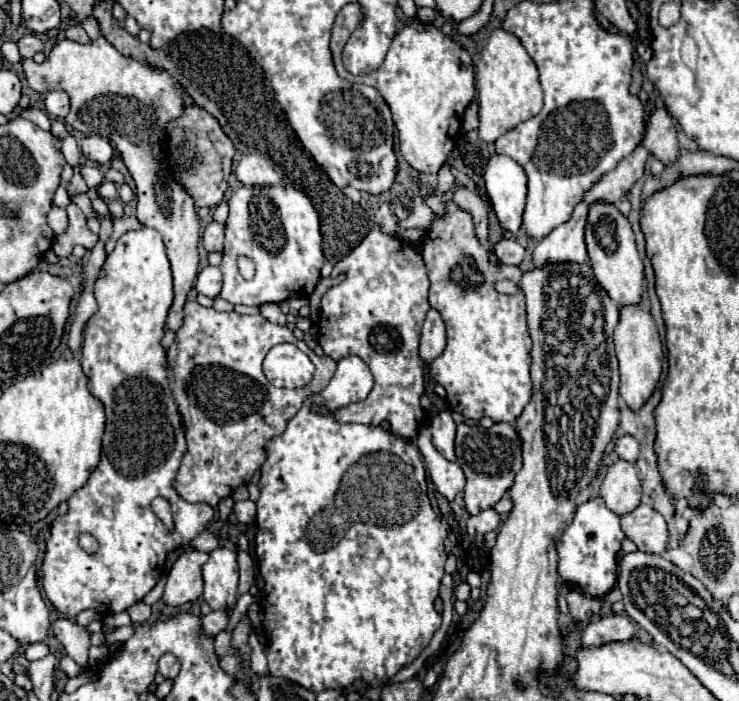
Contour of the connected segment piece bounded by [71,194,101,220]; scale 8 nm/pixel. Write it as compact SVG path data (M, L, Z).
M73 194L73 196L71 196L71 202L73 202L73 204L77 204L77 206L83 210L83 214L85 214L87 218L97 218L97 220L101 220L101 216L97 216L97 214L93 212L91 202L89 202L87 194Z

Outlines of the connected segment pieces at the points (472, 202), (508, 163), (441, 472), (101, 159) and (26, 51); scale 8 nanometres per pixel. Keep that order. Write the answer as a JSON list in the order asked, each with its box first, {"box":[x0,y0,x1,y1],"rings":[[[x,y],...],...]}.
[{"box":[453,186,497,260],"rings":[[[457,186],[457,188],[455,188],[453,200],[455,200],[461,208],[465,208],[465,210],[469,210],[469,212],[473,214],[473,222],[475,222],[475,232],[477,232],[477,236],[481,238],[483,246],[491,252],[491,260],[497,260],[495,254],[493,254],[493,248],[491,248],[489,240],[487,240],[487,202],[481,200],[481,196],[479,196],[477,192],[473,192],[473,190],[465,188],[465,186]]]},{"box":[485,154,527,232],"rings":[[[493,154],[485,170],[487,196],[501,226],[517,232],[523,222],[523,208],[527,196],[527,174],[509,156]]]},{"box":[417,428,465,502],"rings":[[[421,428],[421,430],[419,430],[417,446],[419,446],[421,454],[423,454],[425,466],[427,466],[429,474],[431,474],[431,480],[433,480],[437,492],[443,494],[449,502],[453,502],[453,500],[457,498],[457,494],[463,492],[463,486],[465,486],[463,470],[461,470],[455,462],[445,460],[445,458],[435,450],[435,446],[431,444],[429,428]]]},{"box":[81,134,113,166],"rings":[[[97,134],[83,138],[81,150],[83,150],[83,156],[85,156],[87,160],[91,160],[91,162],[95,162],[95,164],[101,164],[101,166],[109,164],[109,160],[111,160],[111,156],[113,156],[111,144],[109,144],[105,138],[97,136]]]},{"box":[17,34,45,58],"rings":[[[27,34],[27,36],[17,40],[17,46],[19,46],[19,52],[21,52],[23,58],[33,58],[35,52],[45,50],[45,40],[37,34]]]}]

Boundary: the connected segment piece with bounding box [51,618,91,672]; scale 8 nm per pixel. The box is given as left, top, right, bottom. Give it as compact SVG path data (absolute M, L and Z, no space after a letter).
M57 618L51 624L51 628L53 628L53 634L57 636L57 640L65 646L67 656L71 656L83 668L83 672L89 672L87 652L89 652L91 644L89 644L87 630L69 618Z

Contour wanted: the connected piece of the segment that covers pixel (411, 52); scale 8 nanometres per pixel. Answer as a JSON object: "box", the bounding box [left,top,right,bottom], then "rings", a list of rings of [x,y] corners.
{"box":[331,4,475,174],"rings":[[[347,4],[335,20],[331,32],[331,52],[337,74],[349,82],[363,82],[377,88],[391,108],[403,158],[423,174],[437,174],[455,146],[463,112],[475,96],[473,60],[469,52],[451,36],[443,34],[433,24],[411,18],[395,34],[385,62],[373,74],[353,76],[341,62],[341,50],[349,34],[356,30],[362,20],[363,13],[357,4]]]}

